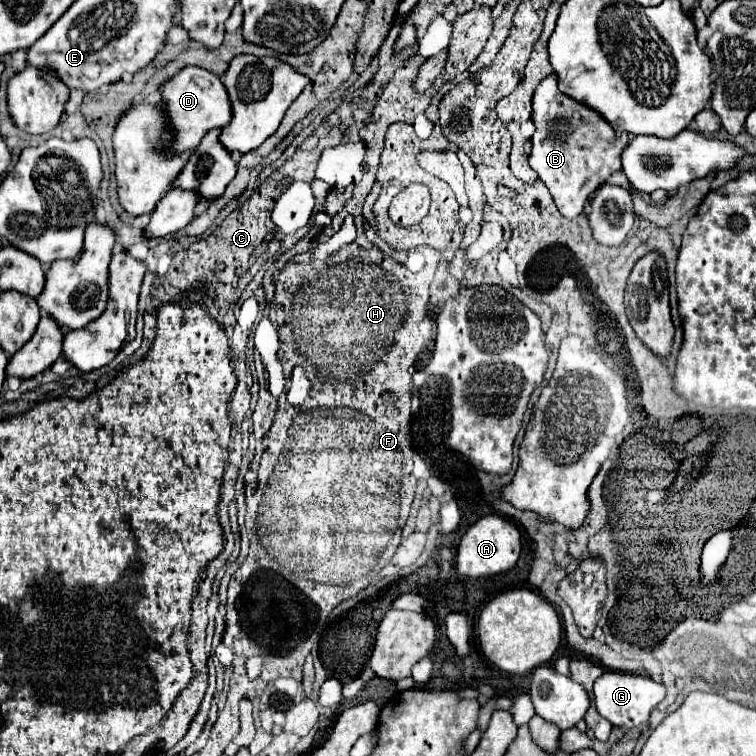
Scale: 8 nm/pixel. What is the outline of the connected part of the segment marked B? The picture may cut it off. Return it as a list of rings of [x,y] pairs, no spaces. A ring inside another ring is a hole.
[[[550,73],[534,91],[532,121],[536,131],[532,135],[530,167],[548,187],[564,217],[578,217],[590,193],[606,183],[606,179],[622,167],[622,151],[628,139],[616,137],[612,125],[594,109],[566,97],[558,89],[558,75]]]

